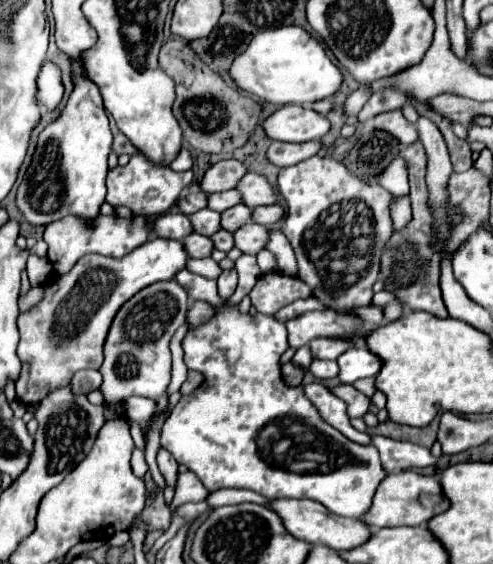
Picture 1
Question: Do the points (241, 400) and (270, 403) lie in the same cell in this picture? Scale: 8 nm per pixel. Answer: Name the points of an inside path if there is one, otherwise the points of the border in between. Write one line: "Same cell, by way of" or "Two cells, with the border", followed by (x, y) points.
Same cell, by way of (260, 393)

